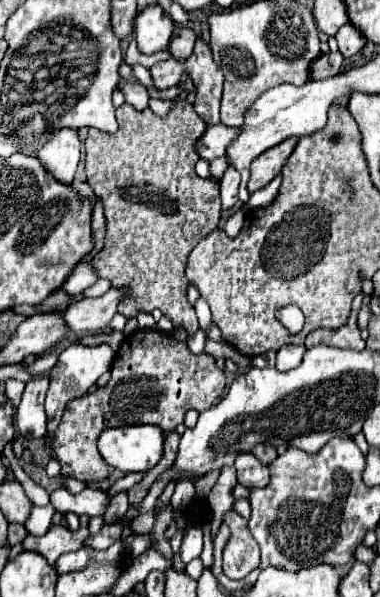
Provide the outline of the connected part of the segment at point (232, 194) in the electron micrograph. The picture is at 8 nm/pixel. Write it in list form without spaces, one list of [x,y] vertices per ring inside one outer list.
[[[227,168],[221,182],[219,182],[219,190],[221,190],[221,208],[229,210],[233,208],[239,198],[237,198],[237,188],[239,188],[239,172],[235,172],[235,168]]]

